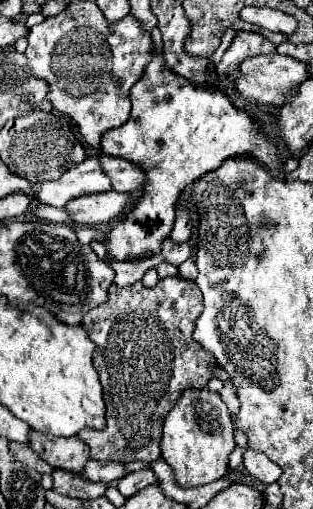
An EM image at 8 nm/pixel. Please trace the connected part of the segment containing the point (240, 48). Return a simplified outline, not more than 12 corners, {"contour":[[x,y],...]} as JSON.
{"contour":[[238,32],[216,74],[232,76],[240,60],[272,54],[276,45],[262,34]]}

